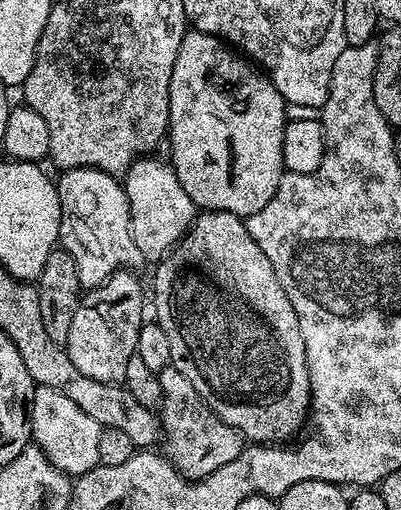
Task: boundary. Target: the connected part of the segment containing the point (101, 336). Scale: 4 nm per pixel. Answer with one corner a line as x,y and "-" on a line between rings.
134,271
111,273
107,281
83,292
76,315
72,315
72,327
64,348
76,371
88,375
88,379
115,383
126,380
128,359
136,356
136,335
144,320
142,285
136,274

